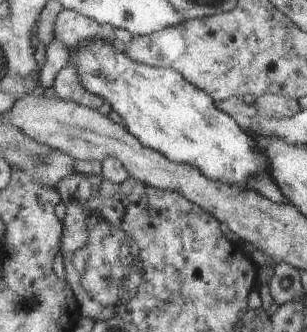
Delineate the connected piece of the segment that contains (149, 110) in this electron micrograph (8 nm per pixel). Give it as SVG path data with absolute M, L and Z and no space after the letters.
M84 39L82 43L78 44L76 48L69 50L70 54L74 54L73 61L69 61L68 66L72 67L76 71L79 83L92 94L107 100L110 103L112 110L118 112L122 118L124 118L124 124L126 124L126 130L137 138L142 146L157 150L159 153L162 153L168 160L178 164L192 165L195 166L200 172L208 178L211 178L215 181L225 182L231 185L236 185L239 189L248 189L250 188L249 180L250 176L254 174L267 173L269 172L269 163L265 159L265 155L261 151L257 150L255 142L253 141L250 132L246 129L242 129L234 118L229 114L226 114L224 111L221 111L216 105L215 102L208 96L208 94L203 93L202 90L198 90L195 86L192 86L179 72L176 72L172 69L165 69L162 67L151 67L147 64L142 64L136 61L133 61L123 50L117 51L115 46L112 43L108 43L102 39Z

